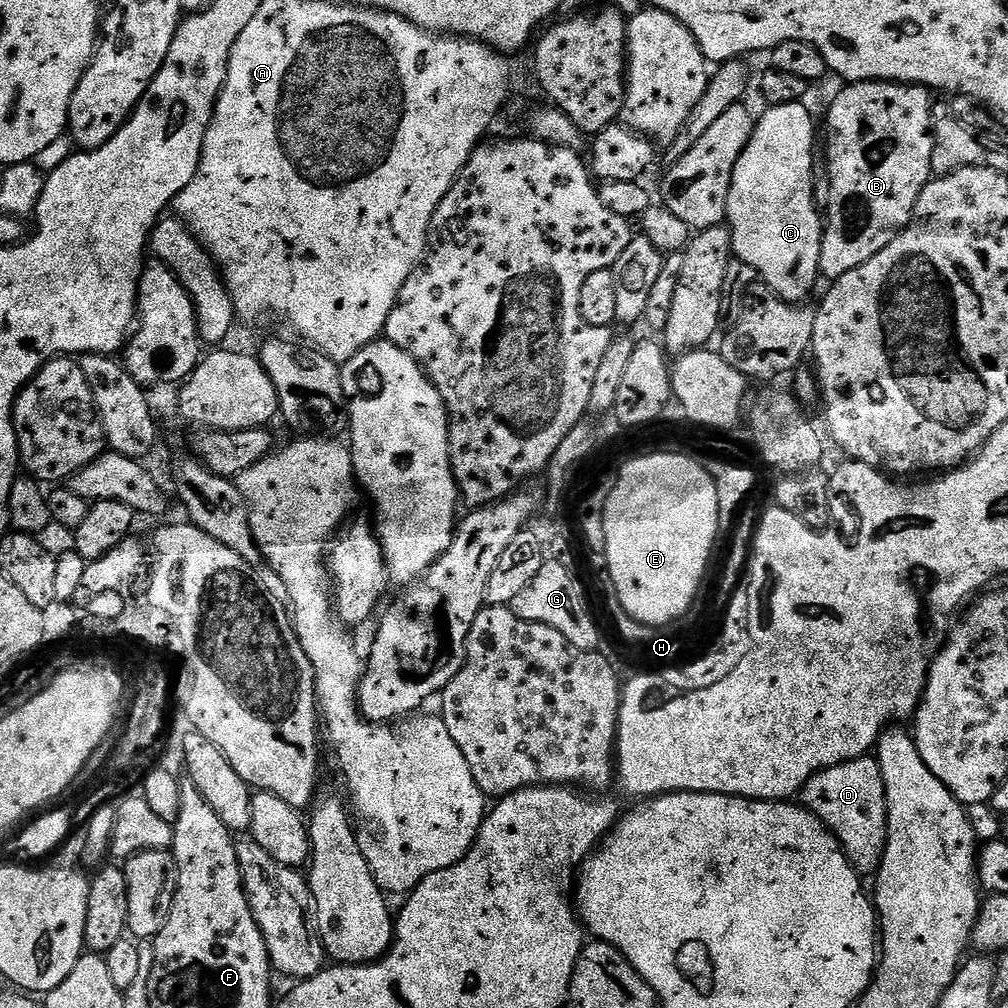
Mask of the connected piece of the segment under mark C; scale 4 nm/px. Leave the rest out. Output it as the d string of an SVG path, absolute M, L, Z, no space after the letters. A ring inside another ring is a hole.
M801 102L798 104L787 104L786 106L768 106L763 110L764 113L759 113L758 119L756 120L756 128L752 131L752 137L750 138L750 142L746 146L746 150L742 150L742 154L738 158L738 162L734 166L734 174L732 175L732 181L730 182L730 194L728 195L728 214L726 217L726 227L729 232L732 233L732 250L735 256L735 259L741 260L742 262L746 262L753 270L756 271L757 277L763 283L768 285L770 290L774 290L779 296L783 298L783 300L787 300L789 304L800 304L801 302L807 301L804 300L808 295L812 292L812 287L815 286L816 280L819 281L821 279L820 274L820 251L822 250L822 242L824 241L824 224L822 223L822 216L820 216L816 211L818 211L818 205L816 203L816 199L814 198L814 190L812 189L812 171L814 170L814 158L818 154L818 148L816 148L816 124L812 121L812 112L807 108L807 103Z

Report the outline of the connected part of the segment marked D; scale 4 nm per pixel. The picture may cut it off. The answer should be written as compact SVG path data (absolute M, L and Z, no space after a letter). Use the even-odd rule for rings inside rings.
M871 756L847 760L833 768L821 768L804 784L803 807L808 808L836 836L844 855L861 877L871 877L880 868L888 841L888 803L882 770Z

